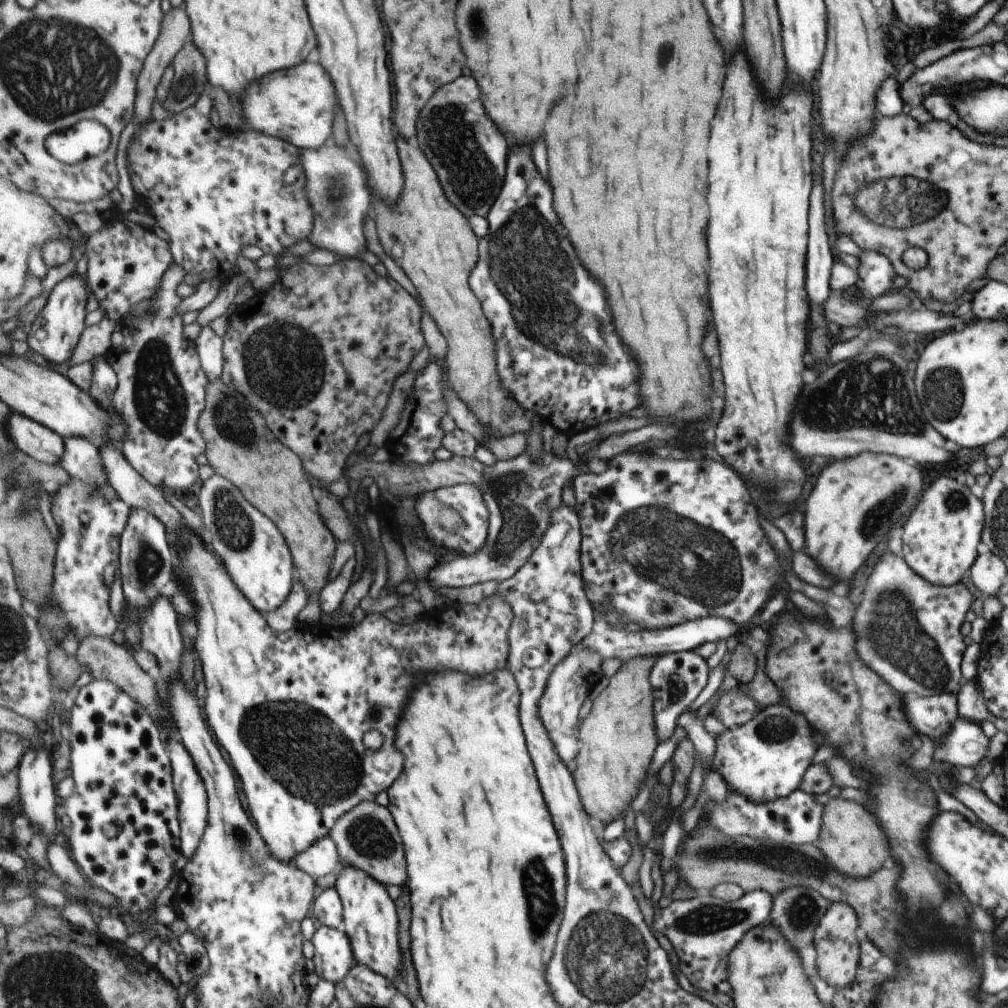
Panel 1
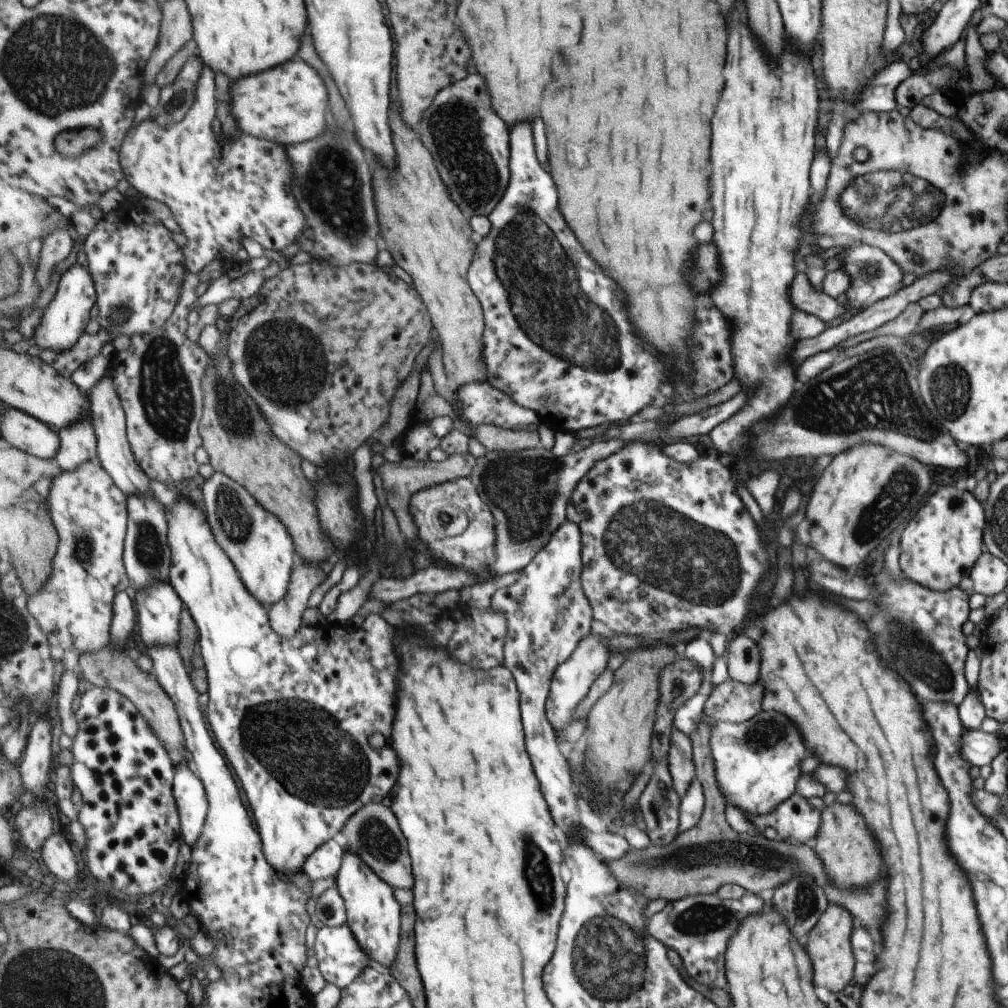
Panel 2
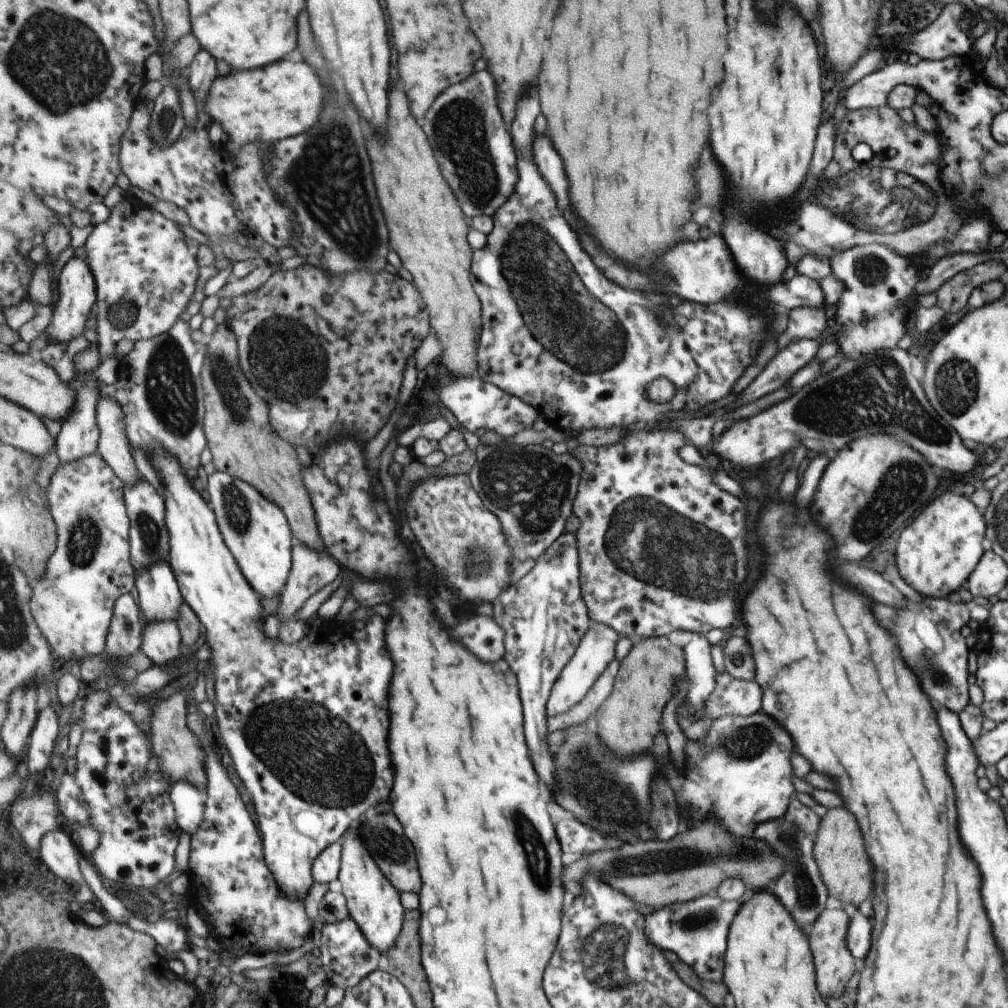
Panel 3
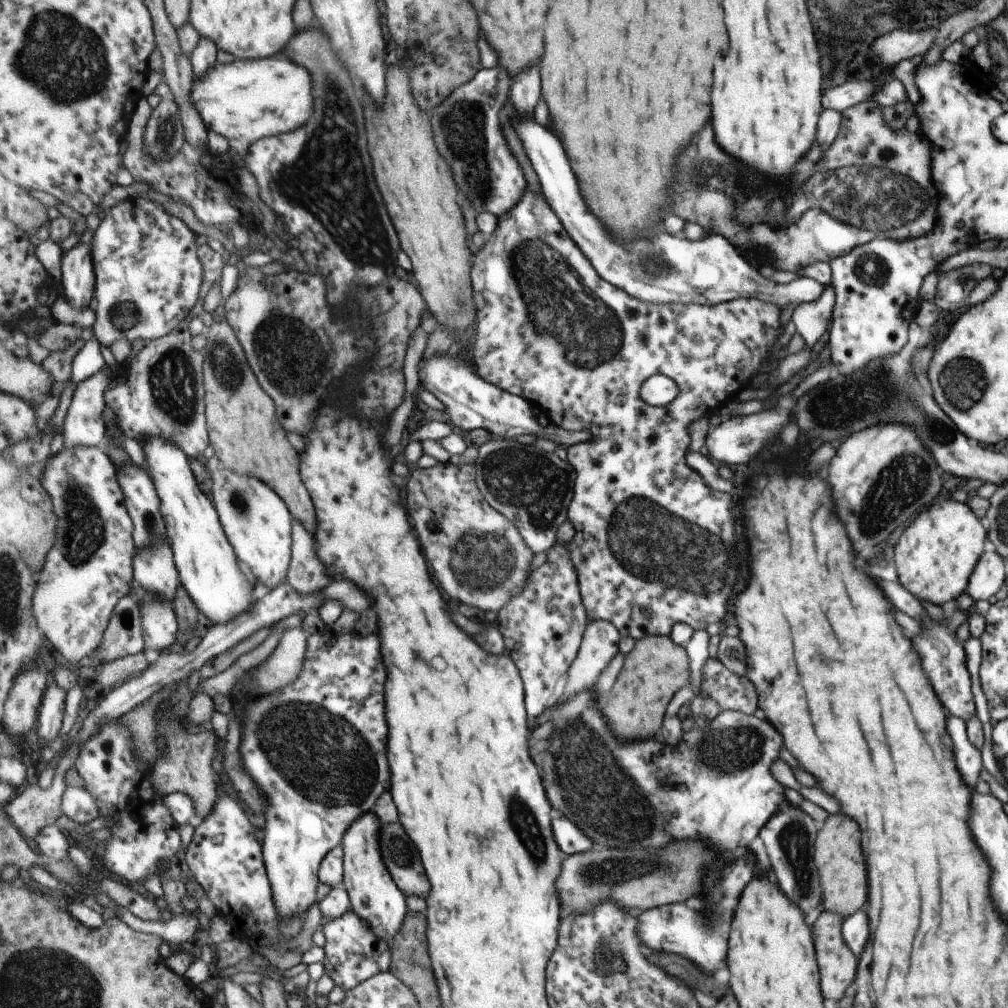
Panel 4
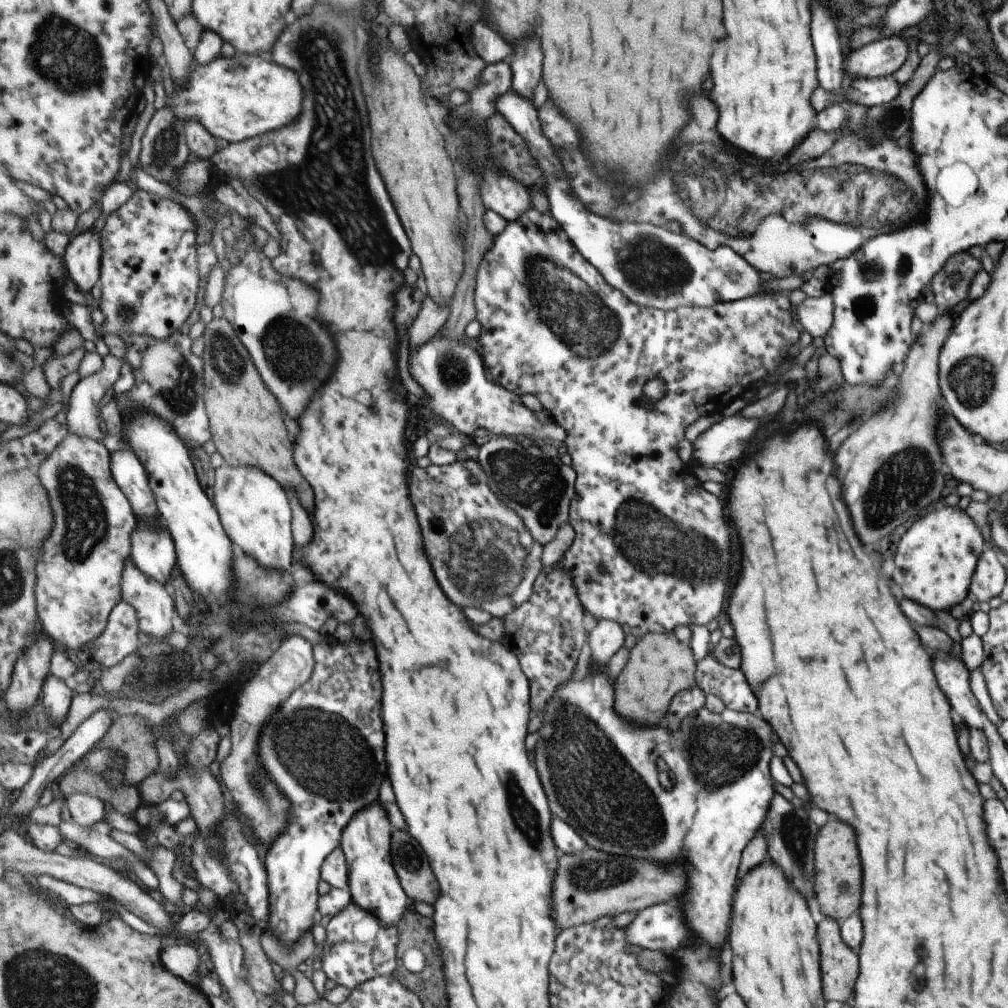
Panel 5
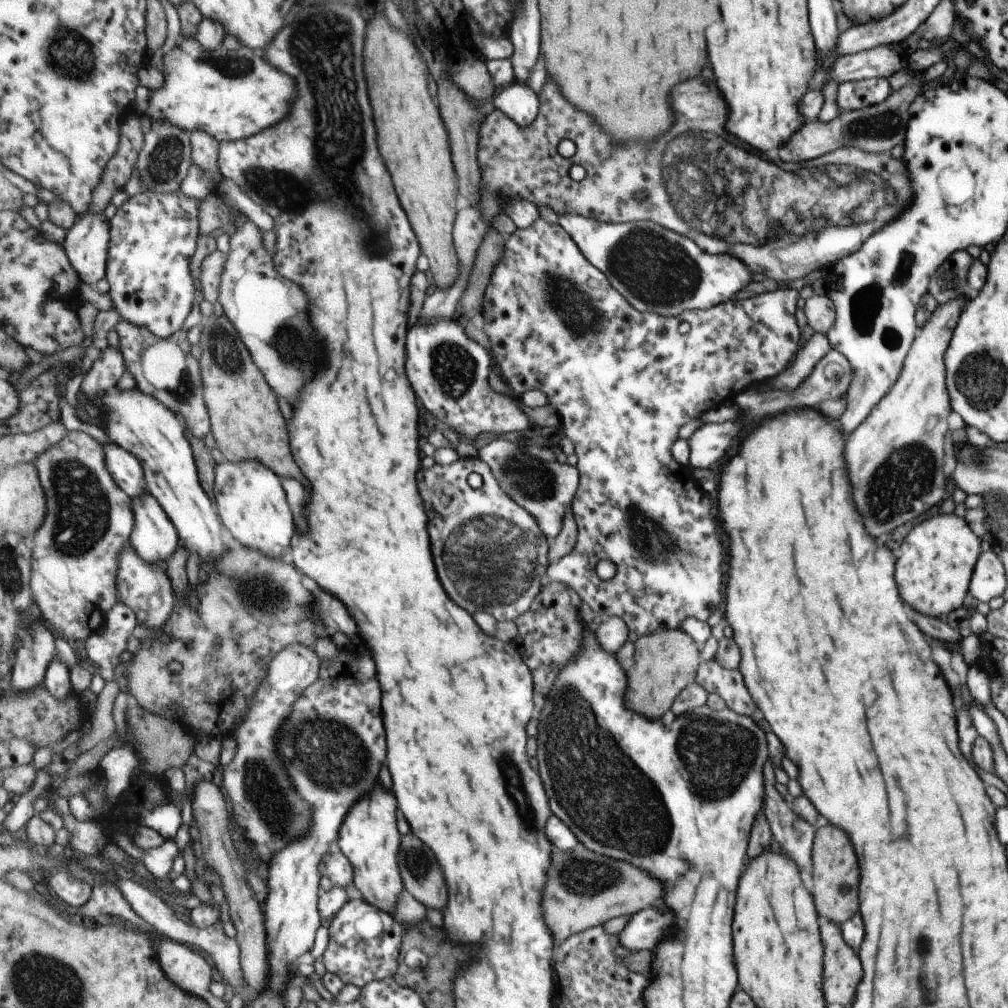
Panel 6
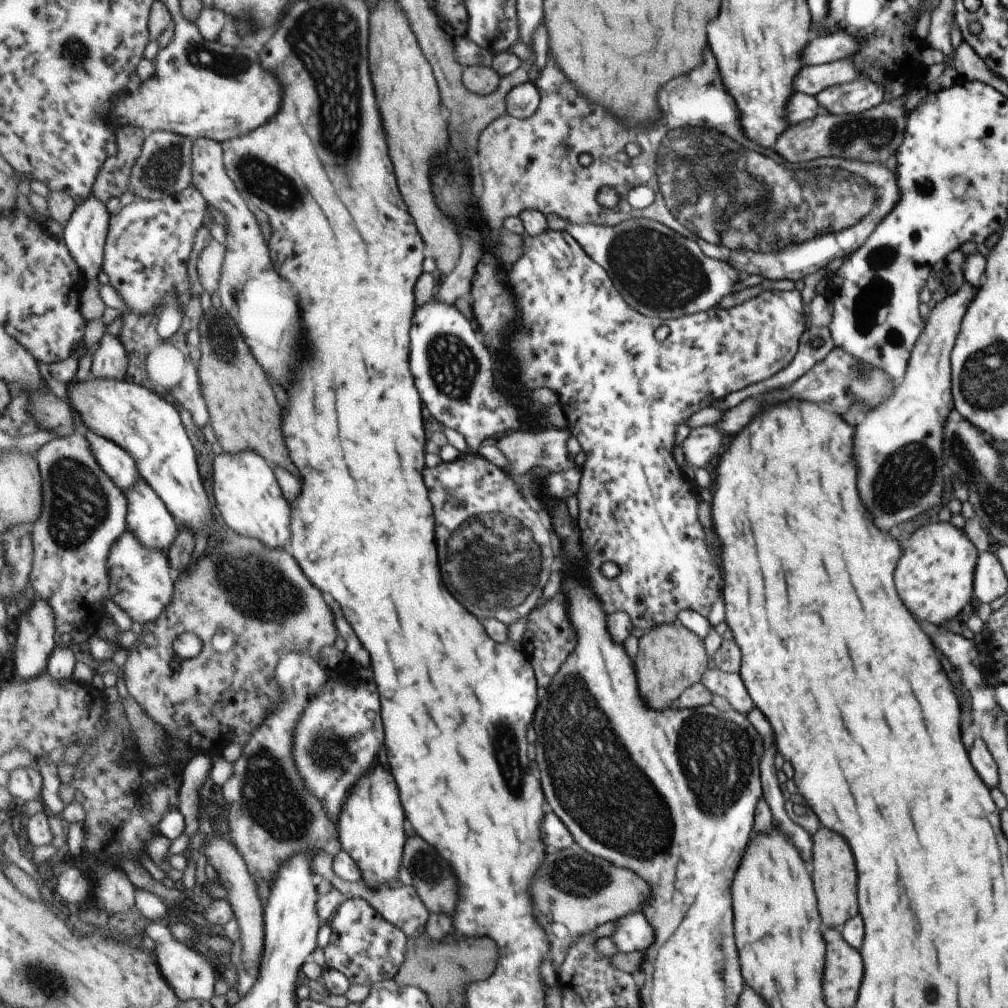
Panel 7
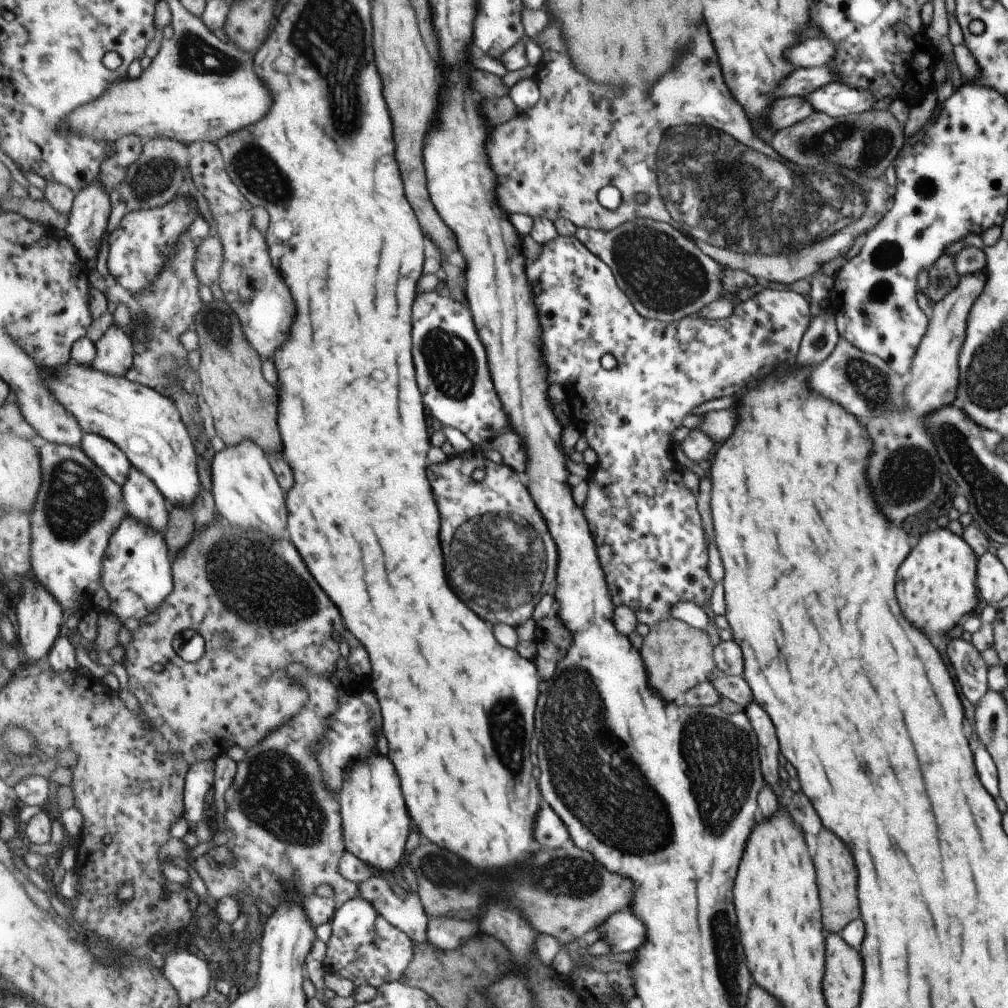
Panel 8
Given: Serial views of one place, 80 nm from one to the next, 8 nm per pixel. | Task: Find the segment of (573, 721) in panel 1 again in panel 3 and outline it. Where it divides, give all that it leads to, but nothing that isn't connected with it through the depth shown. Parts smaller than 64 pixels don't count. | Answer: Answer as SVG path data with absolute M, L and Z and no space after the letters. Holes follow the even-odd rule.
M593 623L588 633L583 636L582 642L579 643L578 651L574 654L574 658L563 669L562 676L555 683L554 691L550 694L551 698L545 704L547 717L566 713L567 710L577 706L587 696L587 692L593 688L593 684L599 680L599 676L615 660L615 646L617 646L619 639L621 639L620 634L614 628L611 628L611 625Z

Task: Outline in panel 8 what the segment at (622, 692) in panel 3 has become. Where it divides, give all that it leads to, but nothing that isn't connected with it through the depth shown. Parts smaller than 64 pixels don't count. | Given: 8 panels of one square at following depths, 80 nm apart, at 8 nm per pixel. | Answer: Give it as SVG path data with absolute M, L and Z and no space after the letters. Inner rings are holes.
M671 616L662 620L657 626L650 628L641 648L651 688L657 690L667 702L671 702L696 684L709 682L714 667L713 650L714 646L705 629L693 628Z

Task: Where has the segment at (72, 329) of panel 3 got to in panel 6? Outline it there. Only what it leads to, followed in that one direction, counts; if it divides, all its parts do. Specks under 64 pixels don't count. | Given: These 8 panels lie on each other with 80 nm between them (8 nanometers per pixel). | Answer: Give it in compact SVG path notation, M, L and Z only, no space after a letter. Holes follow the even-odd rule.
M89 210L78 214L75 224L66 232L63 243L81 282L94 286L98 280L106 278L106 262L110 258L110 220L103 212L94 213Z

